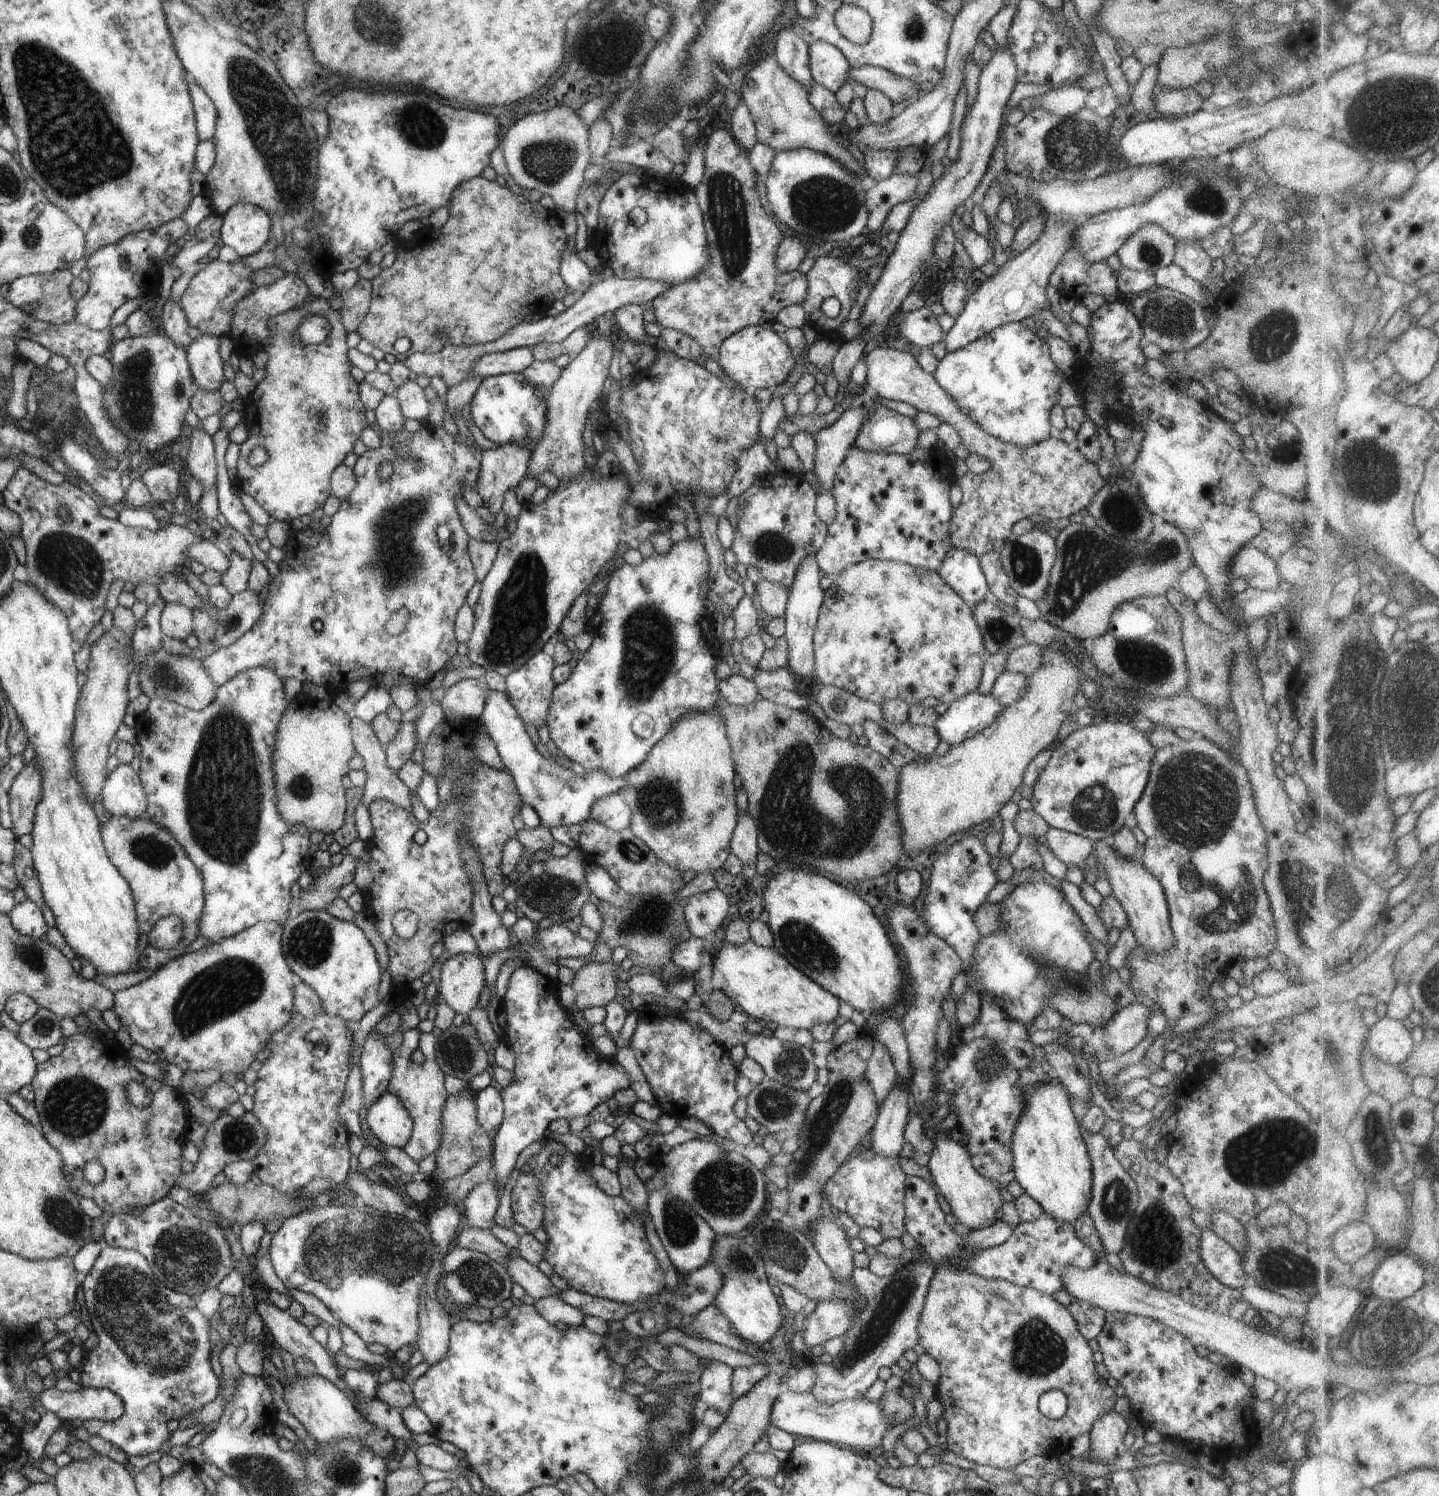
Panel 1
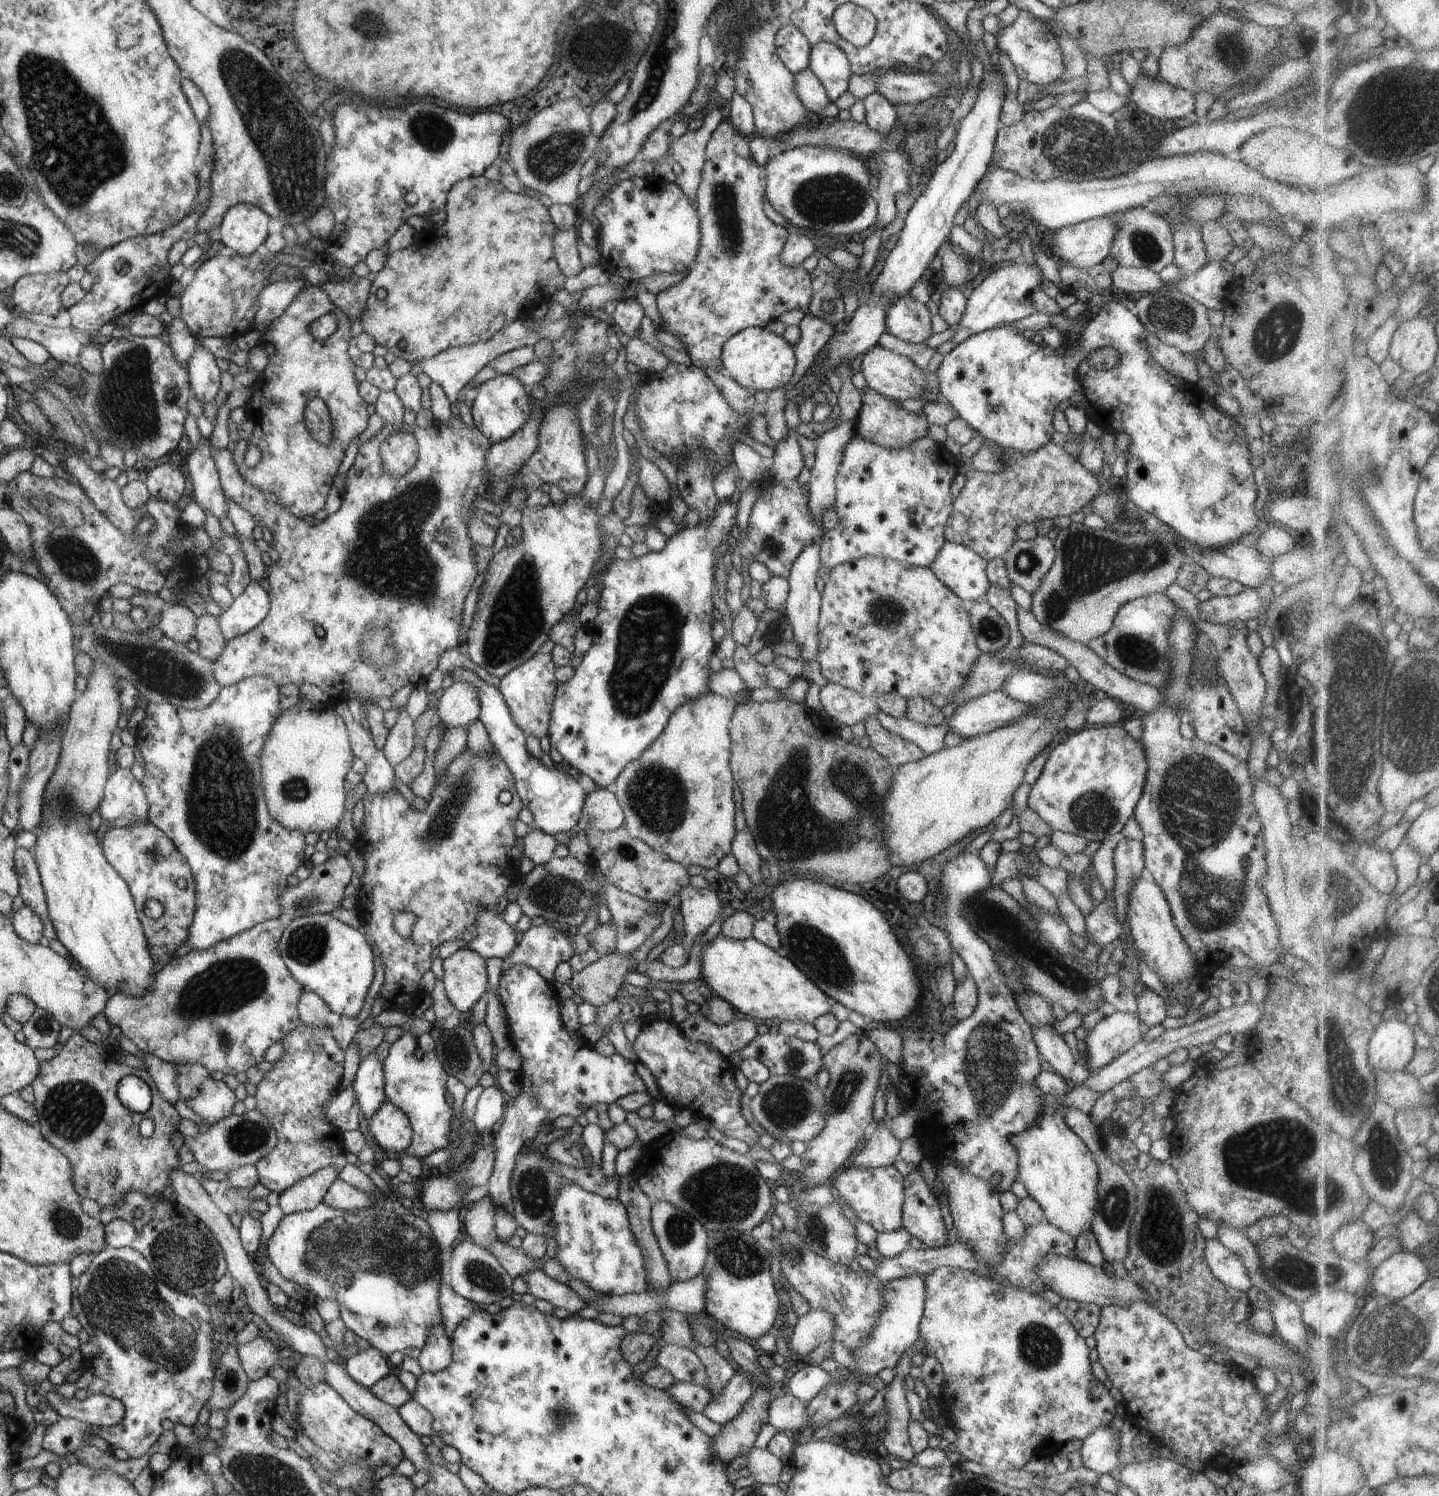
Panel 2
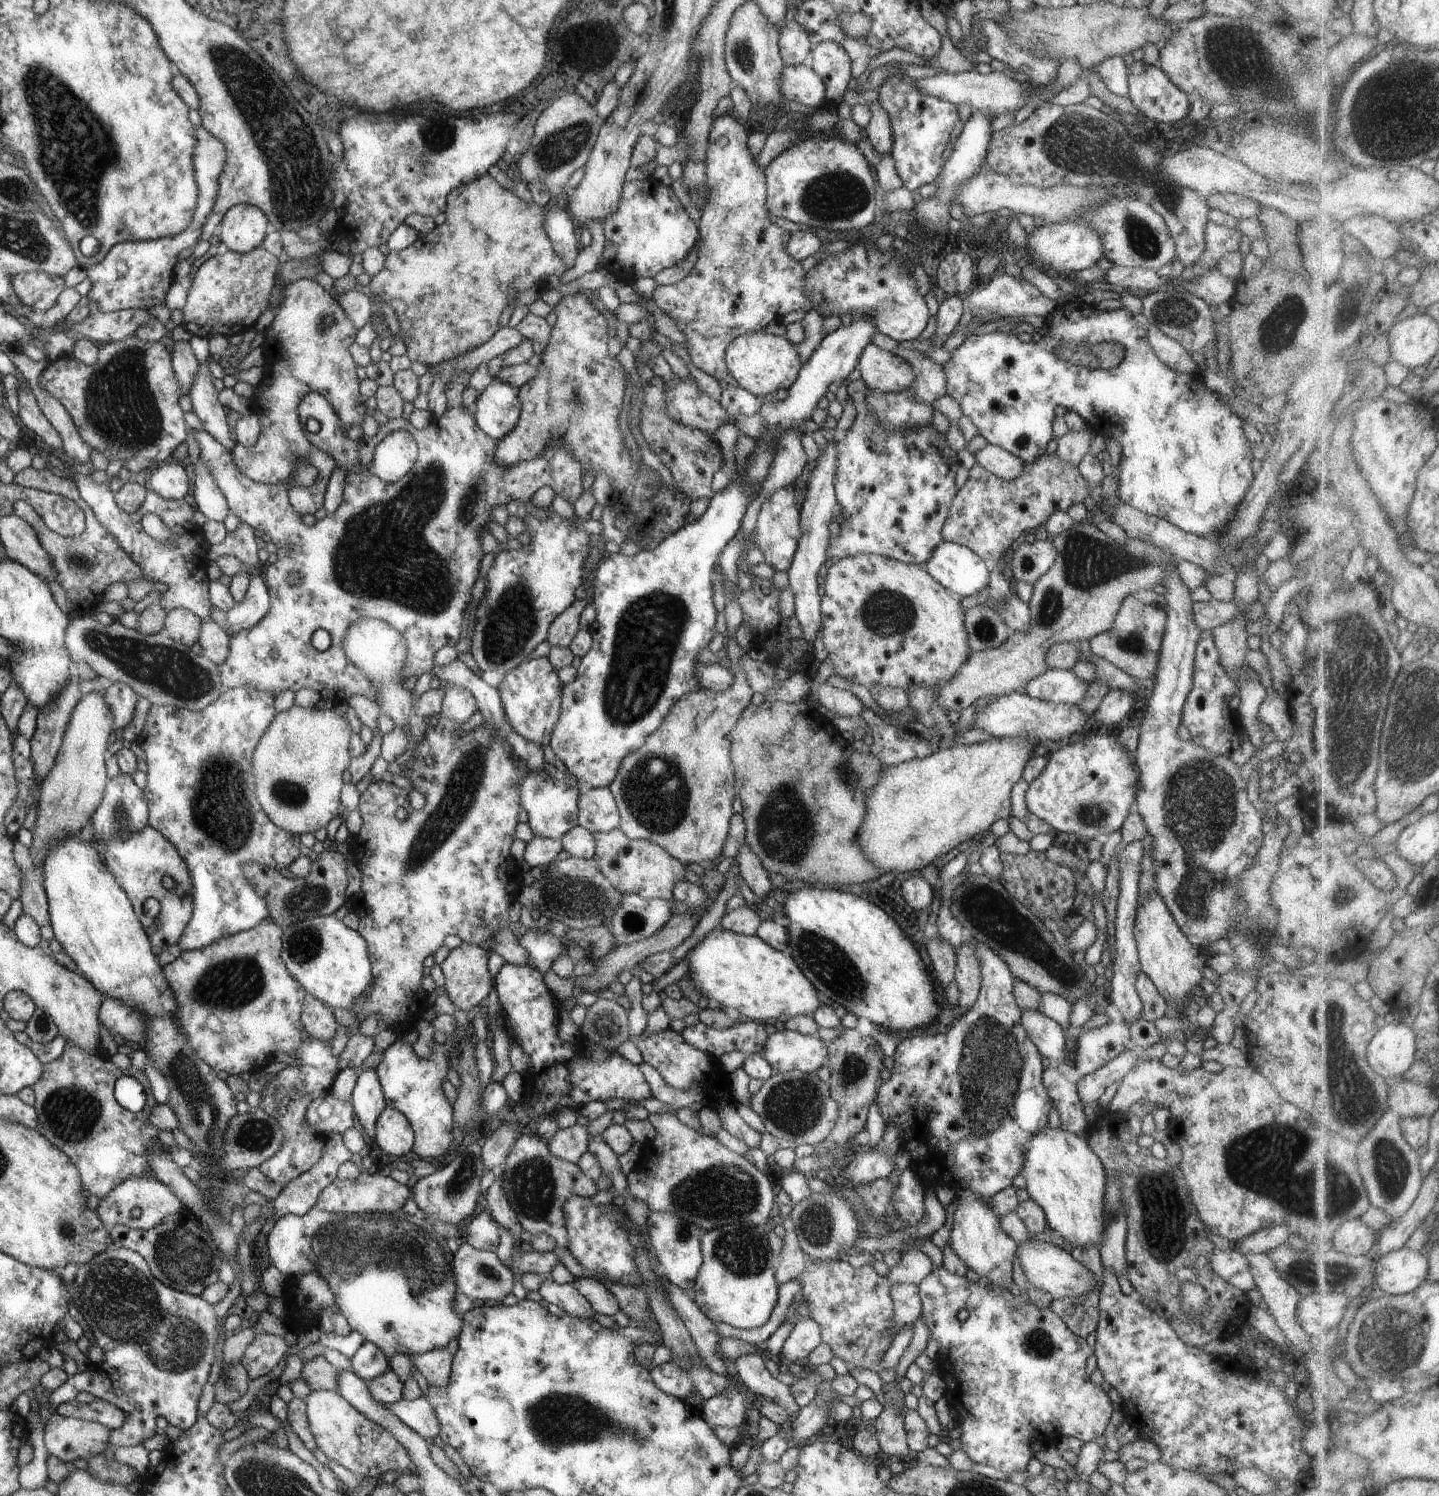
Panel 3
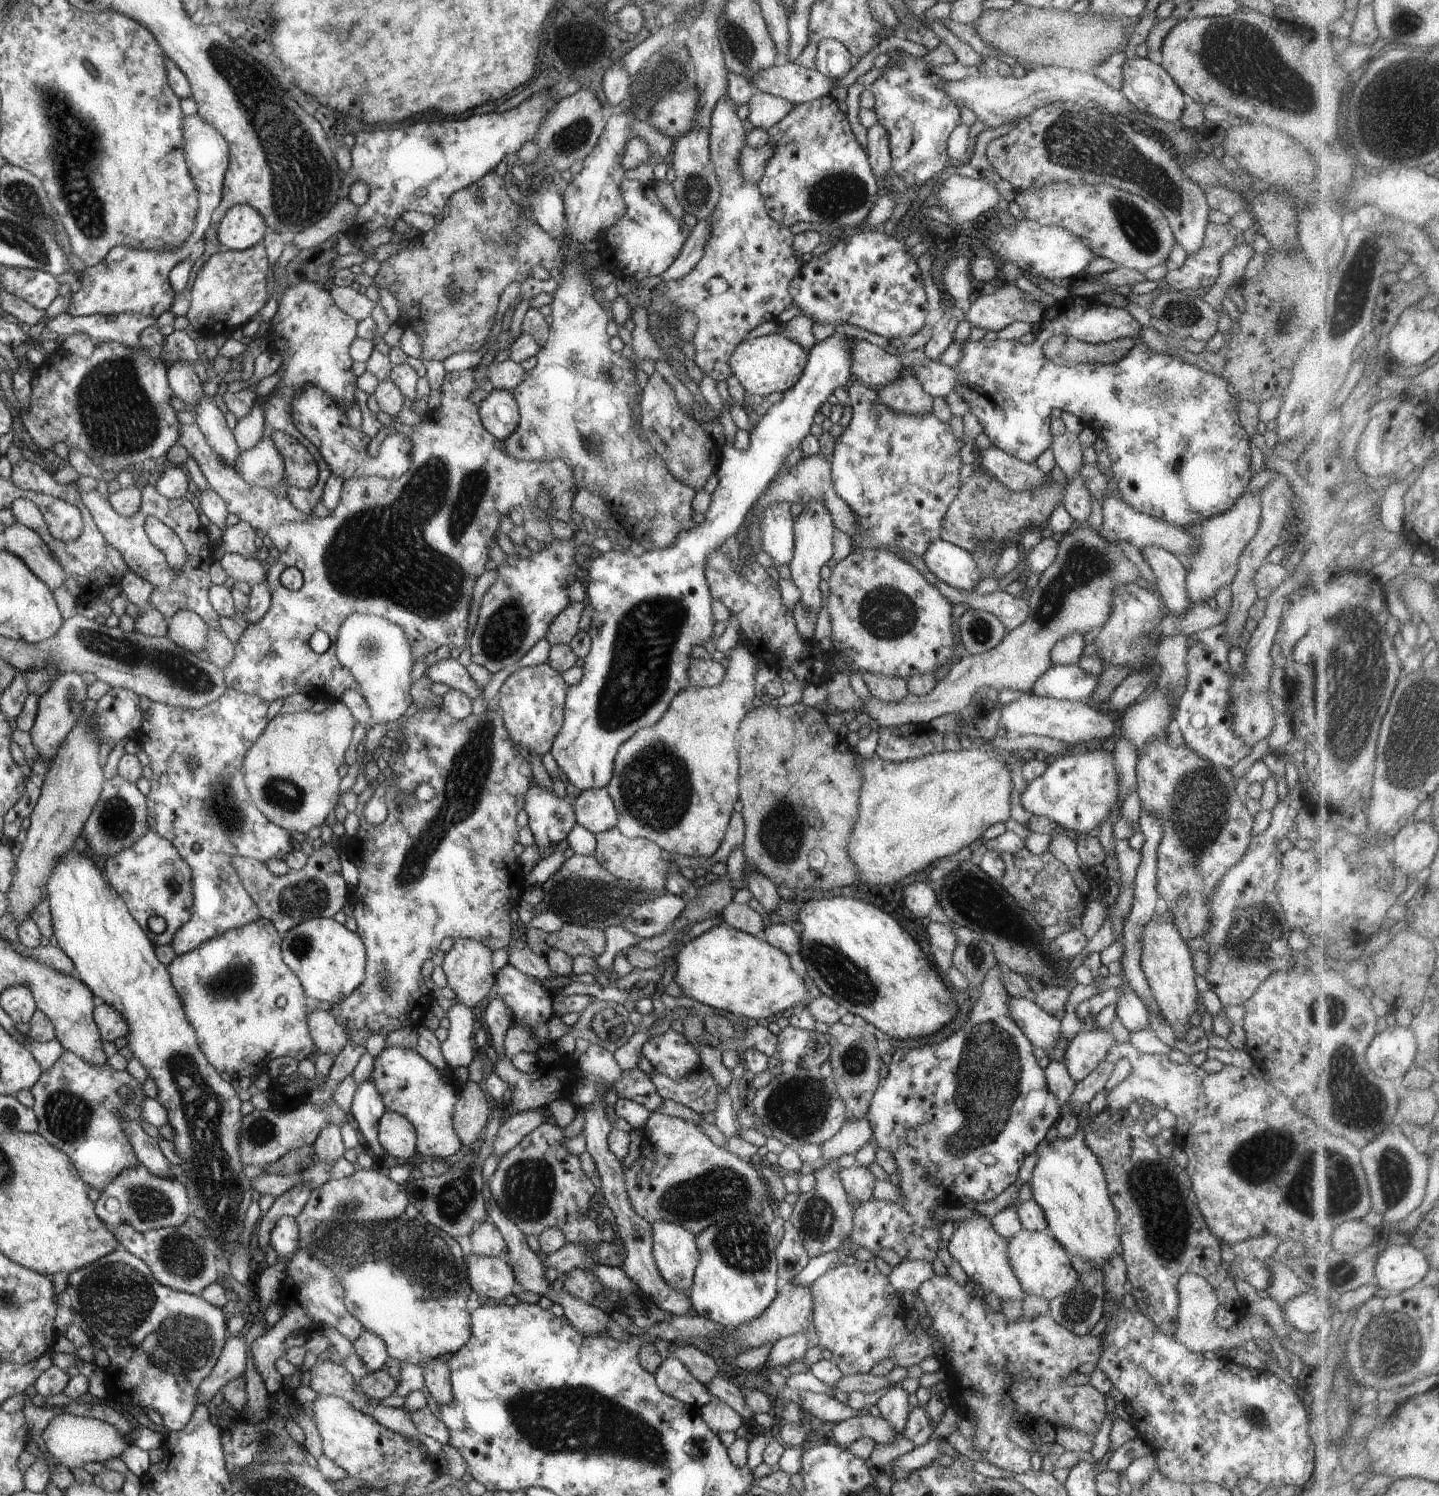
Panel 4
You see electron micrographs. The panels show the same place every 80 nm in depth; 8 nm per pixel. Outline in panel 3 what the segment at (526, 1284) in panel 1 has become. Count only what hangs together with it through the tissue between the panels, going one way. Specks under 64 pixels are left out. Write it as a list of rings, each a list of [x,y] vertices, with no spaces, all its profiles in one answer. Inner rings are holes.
[[[548,1278],[538,1289],[540,1296],[550,1304],[557,1304],[567,1315],[579,1320],[595,1320],[595,1310],[572,1283],[557,1284]]]

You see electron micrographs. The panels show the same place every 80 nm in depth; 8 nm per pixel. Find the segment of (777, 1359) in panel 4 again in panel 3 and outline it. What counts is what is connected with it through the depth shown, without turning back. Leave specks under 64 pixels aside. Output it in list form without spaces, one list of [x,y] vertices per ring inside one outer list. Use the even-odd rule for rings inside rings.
[[[810,1318],[800,1319],[779,1350],[778,1359],[785,1363],[804,1363],[807,1356],[822,1344],[818,1323]]]

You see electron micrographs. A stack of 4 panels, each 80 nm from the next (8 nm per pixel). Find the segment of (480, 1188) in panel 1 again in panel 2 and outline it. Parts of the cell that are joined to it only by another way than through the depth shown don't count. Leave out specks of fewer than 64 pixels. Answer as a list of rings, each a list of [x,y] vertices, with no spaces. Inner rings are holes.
[[[489,1195],[481,1199],[480,1201],[476,1201],[468,1206],[466,1206],[467,1213],[464,1214],[464,1230],[466,1230],[466,1234],[470,1236],[470,1241],[478,1246],[485,1247],[488,1249],[497,1241],[496,1233],[494,1231],[496,1226],[496,1204],[494,1204],[494,1200],[490,1198]]]

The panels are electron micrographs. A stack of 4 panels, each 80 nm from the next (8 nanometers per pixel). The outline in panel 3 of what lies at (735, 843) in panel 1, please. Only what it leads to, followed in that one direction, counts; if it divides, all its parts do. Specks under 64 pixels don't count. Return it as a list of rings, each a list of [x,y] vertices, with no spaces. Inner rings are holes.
[[[744,844],[735,858],[740,865],[741,878],[754,892],[757,902],[763,903],[772,890],[772,882],[770,882],[767,870],[762,866],[759,856],[756,856],[751,848]]]

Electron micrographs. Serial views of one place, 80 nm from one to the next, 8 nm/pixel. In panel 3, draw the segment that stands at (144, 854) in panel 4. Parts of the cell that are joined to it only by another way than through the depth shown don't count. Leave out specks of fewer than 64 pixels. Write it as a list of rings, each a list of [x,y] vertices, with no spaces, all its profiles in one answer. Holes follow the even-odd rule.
[[[147,826],[141,831],[123,835],[123,840],[118,837],[100,848],[101,856],[106,856],[106,863],[110,864],[110,872],[114,872],[118,884],[130,892],[130,900],[134,900],[134,908],[138,908],[138,916],[142,916],[141,924],[146,924],[146,932],[152,941],[154,952],[159,954],[162,949],[171,944],[178,944],[181,936],[185,932],[186,925],[190,922],[193,913],[193,884],[189,873],[189,867],[185,859],[178,852],[177,847],[157,829]],[[148,898],[158,900],[160,912],[156,918],[146,916],[143,904]]]

